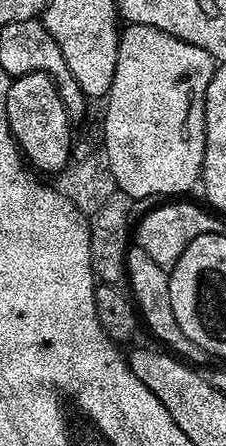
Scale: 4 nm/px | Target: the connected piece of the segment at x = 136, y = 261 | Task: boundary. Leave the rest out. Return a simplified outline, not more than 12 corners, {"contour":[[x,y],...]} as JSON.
{"contour":[[141,248],[125,275],[142,325],[193,366],[210,363],[175,322],[169,272]]}

